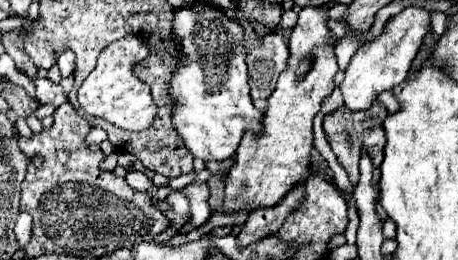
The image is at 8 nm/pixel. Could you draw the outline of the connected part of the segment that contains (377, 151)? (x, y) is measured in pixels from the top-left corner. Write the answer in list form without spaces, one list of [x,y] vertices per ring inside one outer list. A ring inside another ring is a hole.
[[[374,102],[374,106],[366,112],[350,112],[348,108],[340,108],[334,114],[324,118],[324,134],[328,138],[328,144],[330,144],[332,152],[336,154],[336,160],[348,172],[352,186],[354,186],[354,180],[358,180],[358,160],[360,160],[362,152],[370,152],[370,158],[374,164],[374,186],[378,188],[378,180],[380,180],[378,166],[382,164],[384,144],[386,144],[386,136],[384,136],[384,118],[386,116],[388,116],[386,108],[382,108],[382,104],[378,104],[378,102]]]

